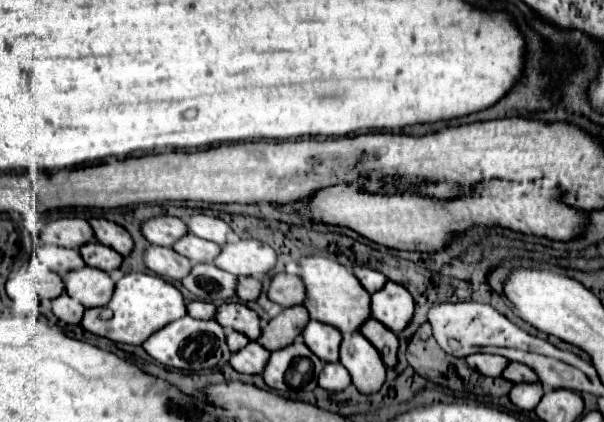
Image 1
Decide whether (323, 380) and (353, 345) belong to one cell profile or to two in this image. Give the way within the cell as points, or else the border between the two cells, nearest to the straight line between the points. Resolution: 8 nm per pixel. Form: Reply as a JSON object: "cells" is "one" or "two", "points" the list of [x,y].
{"cells":"two","points":[[339,361],[344,365],[344,368],[346,368],[346,370],[348,370],[348,372],[350,373],[351,385]]}

